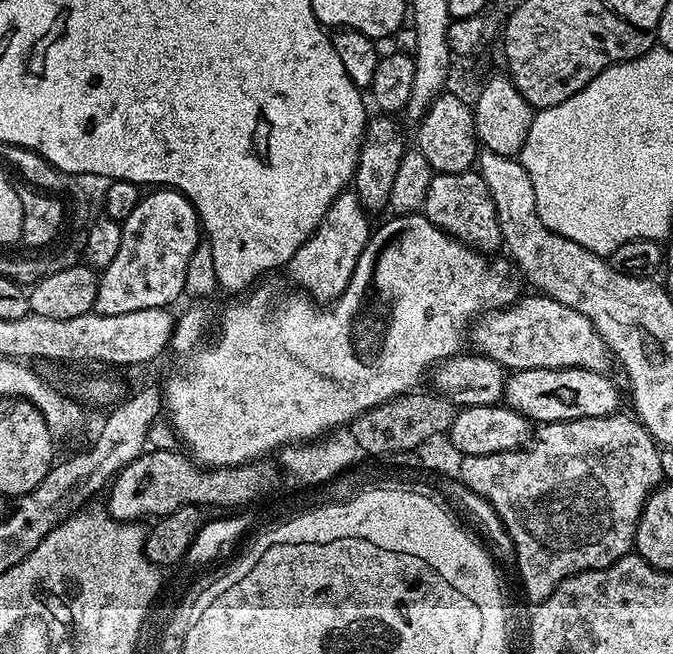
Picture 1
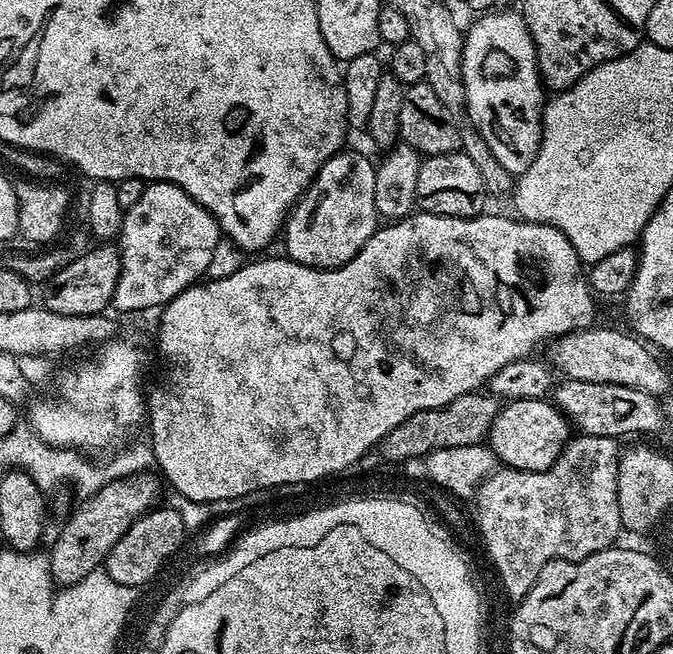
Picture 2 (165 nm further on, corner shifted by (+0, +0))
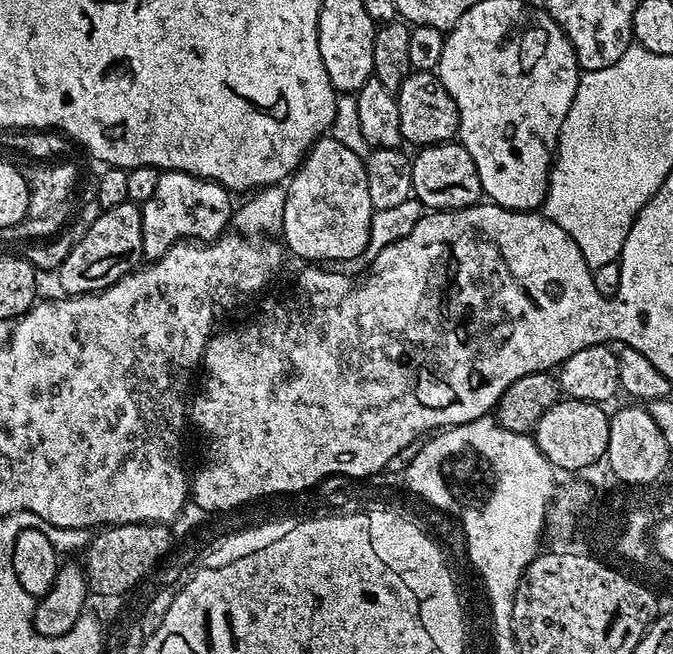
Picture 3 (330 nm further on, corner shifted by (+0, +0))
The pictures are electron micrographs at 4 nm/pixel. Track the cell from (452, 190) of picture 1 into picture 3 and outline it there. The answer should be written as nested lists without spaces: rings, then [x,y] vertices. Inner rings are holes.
[[[459,142],[426,144],[412,156],[412,195],[428,210],[468,208],[481,203],[484,191],[474,158]]]

